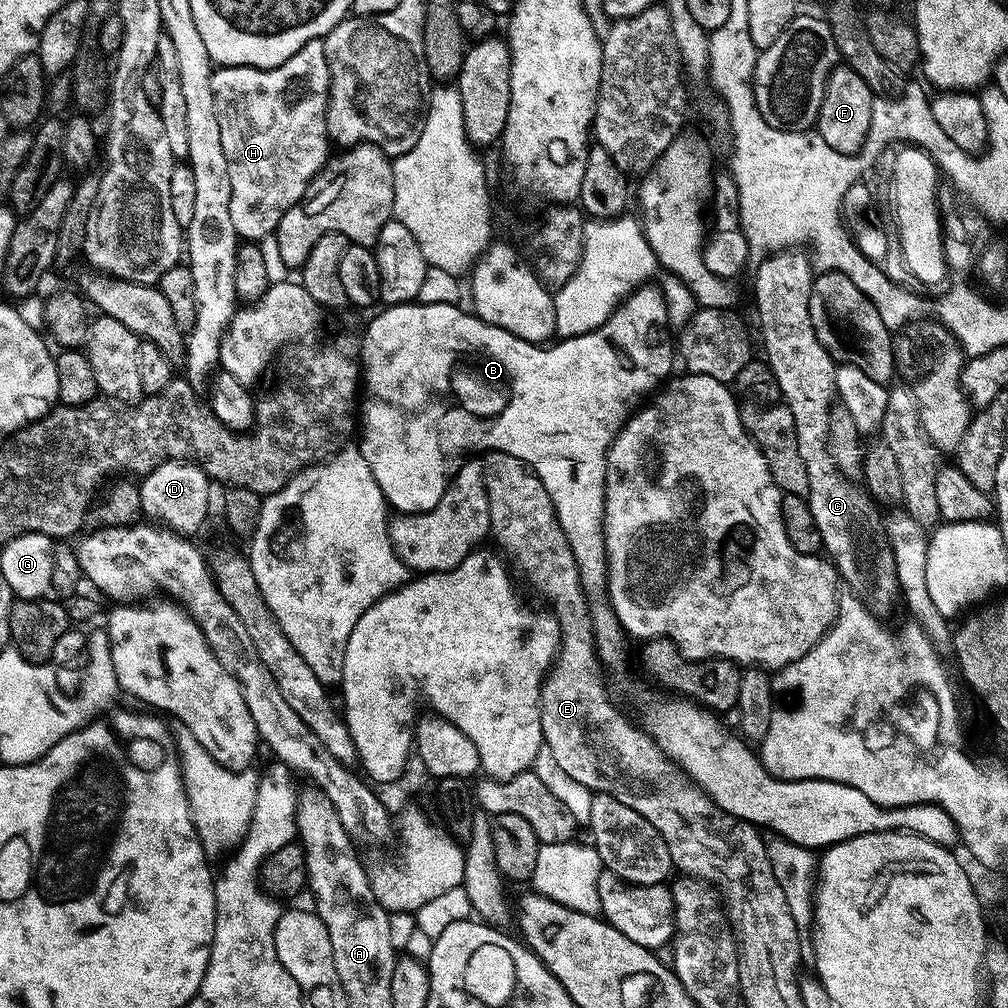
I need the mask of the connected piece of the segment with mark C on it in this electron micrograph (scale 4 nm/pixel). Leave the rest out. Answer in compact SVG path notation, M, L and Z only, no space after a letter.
M800 250L774 252L763 257L764 260L756 268L756 316L760 319L760 336L764 339L763 355L768 365L774 370L774 378L778 378L781 397L786 401L790 414L794 414L794 426L798 434L798 454L802 454L802 462L806 462L806 474L810 478L807 502L814 514L814 522L818 522L818 530L822 534L823 551L827 559L836 565L839 579L848 583L847 591L857 596L866 606L866 610L877 618L885 618L892 612L896 600L901 599L898 570L894 564L894 550L888 541L888 530L885 517L880 517L881 509L875 500L859 483L847 480L840 473L838 463L829 443L829 428L832 425L832 411L837 403L836 370L837 363L832 355L818 342L818 334L814 334L814 326L810 322L810 290L814 279L814 271Z

